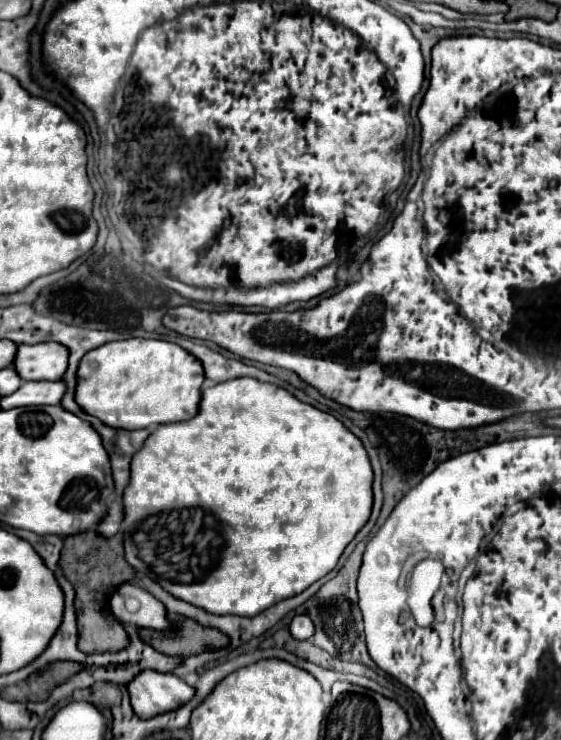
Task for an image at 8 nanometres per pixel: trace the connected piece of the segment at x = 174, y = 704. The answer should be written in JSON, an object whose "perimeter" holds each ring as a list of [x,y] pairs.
{"perimeter":[[[141,671],[127,685],[131,707],[141,719],[149,719],[163,711],[171,711],[187,703],[195,689],[173,673]]]}

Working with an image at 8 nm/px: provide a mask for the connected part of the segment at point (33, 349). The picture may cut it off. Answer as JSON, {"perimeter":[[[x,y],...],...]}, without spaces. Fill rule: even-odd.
{"perimeter":[[[47,341],[39,345],[19,345],[13,367],[23,381],[61,379],[67,369],[67,347]]]}

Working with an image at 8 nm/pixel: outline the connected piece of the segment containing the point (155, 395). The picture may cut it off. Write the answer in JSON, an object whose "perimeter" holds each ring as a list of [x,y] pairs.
{"perimeter":[[[125,339],[107,343],[83,355],[77,371],[75,401],[79,403],[79,407],[83,407],[85,413],[107,423],[107,427],[119,427],[127,431],[145,429],[151,425],[187,421],[193,415],[197,415],[201,399],[201,383],[203,383],[201,363],[179,345],[155,339]]]}

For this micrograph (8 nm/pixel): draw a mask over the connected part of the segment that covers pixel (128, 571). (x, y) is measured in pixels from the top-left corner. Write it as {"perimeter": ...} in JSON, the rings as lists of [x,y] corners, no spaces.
{"perimeter":[[[95,531],[71,535],[63,543],[59,565],[63,569],[63,575],[75,587],[75,611],[79,627],[77,647],[83,653],[105,653],[123,649],[129,643],[127,633],[115,619],[115,615],[111,615],[109,601],[105,601],[121,583],[127,583],[135,577],[135,571],[123,557],[123,535],[117,533],[111,539],[105,539]]]}

